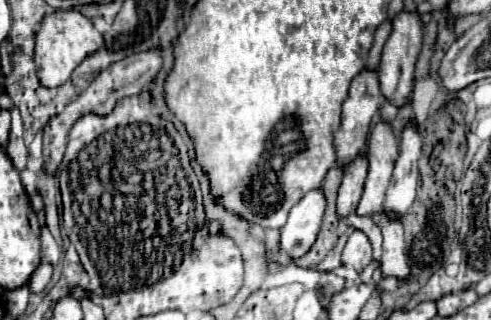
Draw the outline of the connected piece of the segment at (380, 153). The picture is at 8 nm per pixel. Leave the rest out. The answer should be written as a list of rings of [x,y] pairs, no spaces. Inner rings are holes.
[[[380,120],[372,128],[366,158],[368,158],[368,178],[356,214],[374,216],[376,212],[382,210],[380,206],[384,204],[384,194],[392,176],[394,162],[398,158],[398,140],[388,122]]]

